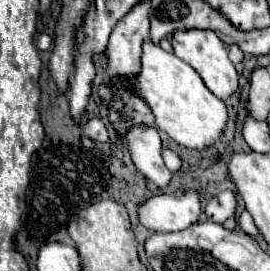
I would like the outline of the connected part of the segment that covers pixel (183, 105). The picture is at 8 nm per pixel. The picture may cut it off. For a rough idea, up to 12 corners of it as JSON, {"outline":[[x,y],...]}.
{"outline":[[144,43],[136,87],[156,127],[204,151],[228,109],[174,53]]}

